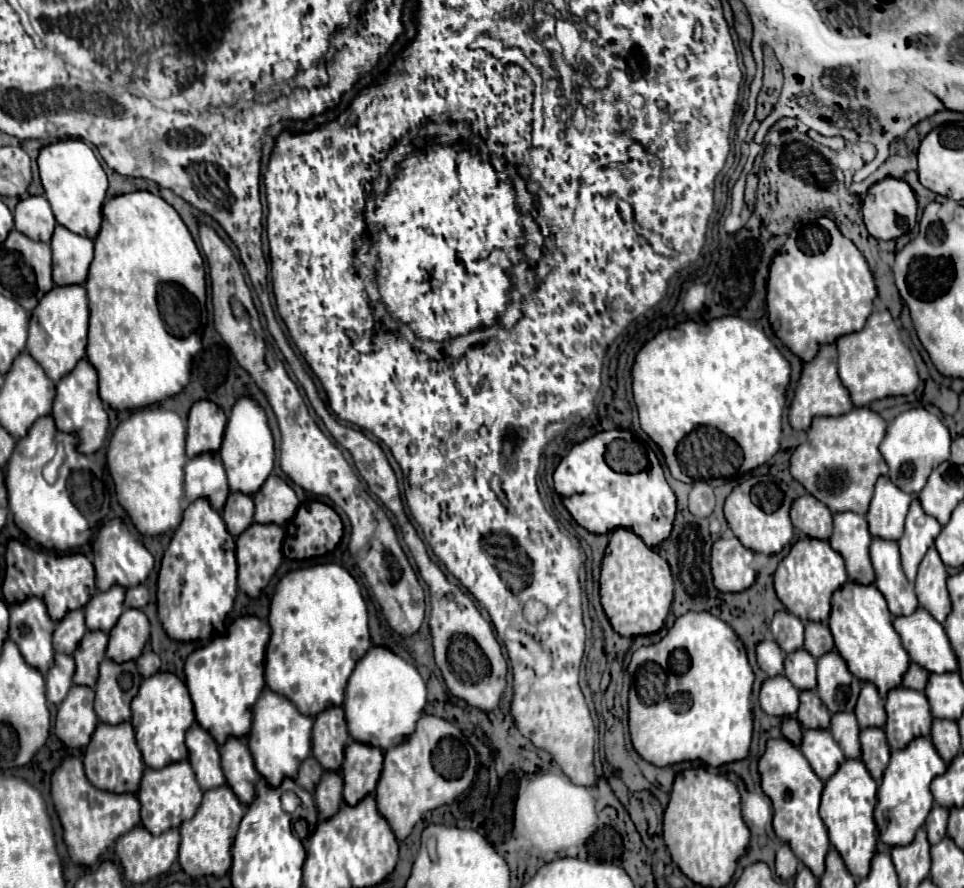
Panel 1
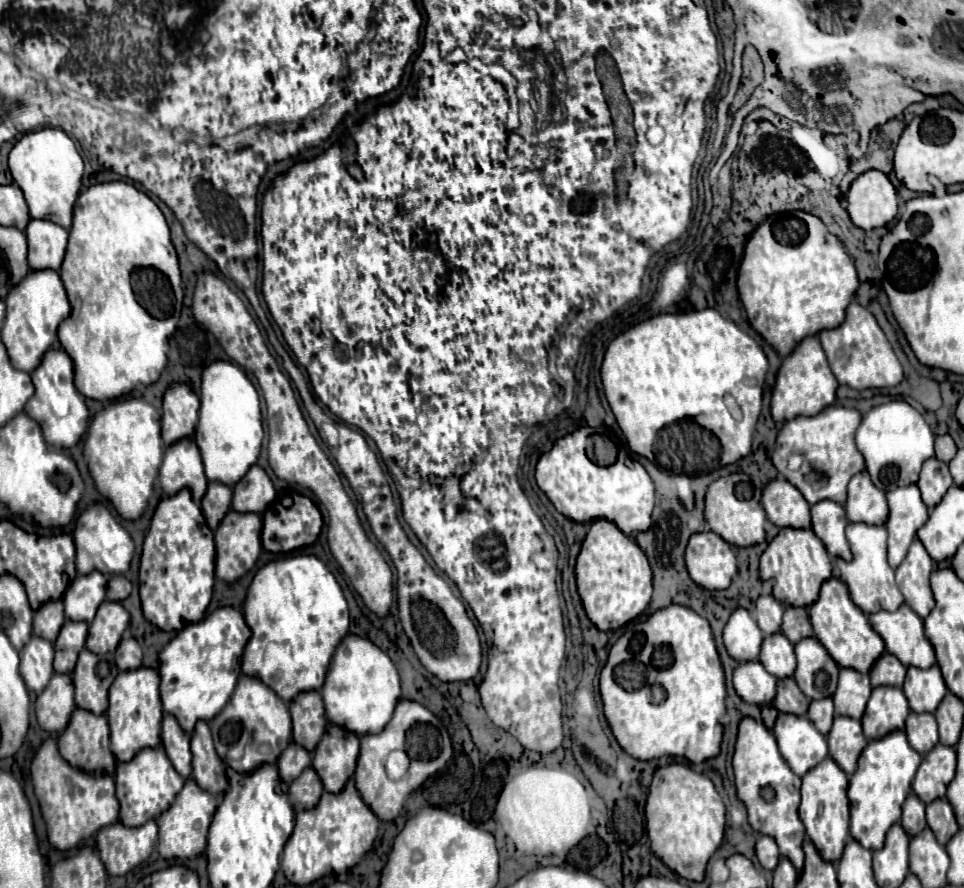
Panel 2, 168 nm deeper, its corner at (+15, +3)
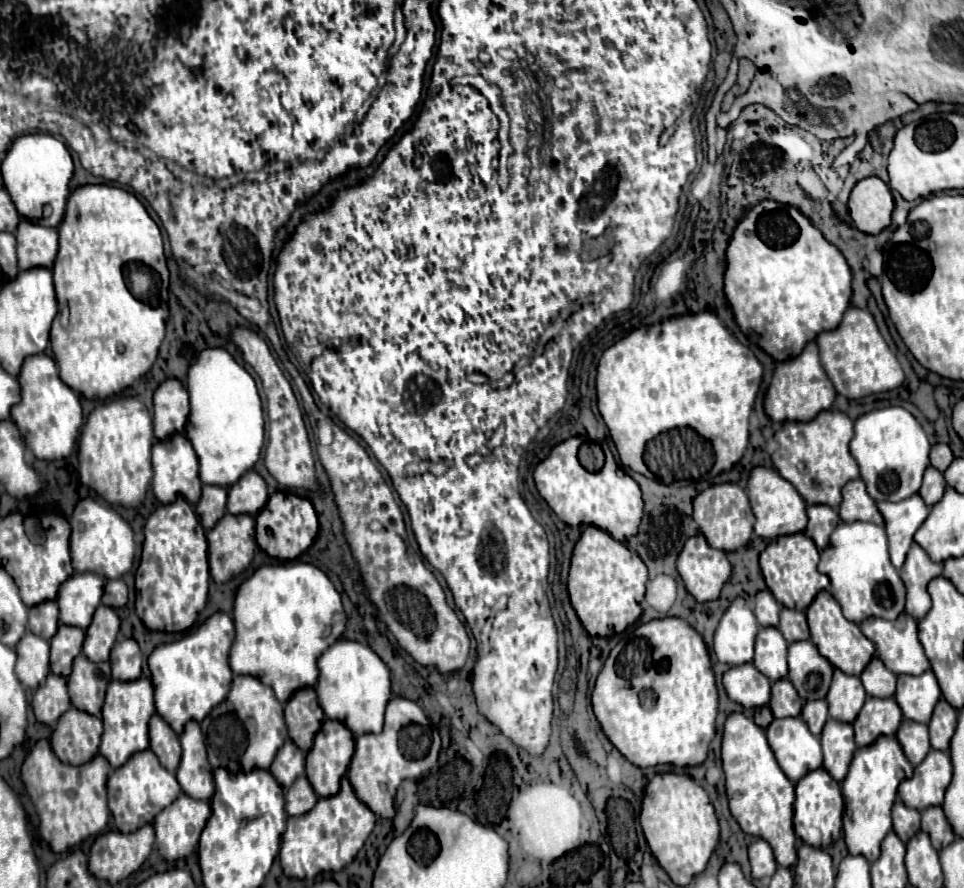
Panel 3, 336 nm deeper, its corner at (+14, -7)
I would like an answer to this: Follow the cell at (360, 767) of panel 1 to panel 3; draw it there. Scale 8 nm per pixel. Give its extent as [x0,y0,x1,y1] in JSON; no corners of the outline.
[305,720,355,796]

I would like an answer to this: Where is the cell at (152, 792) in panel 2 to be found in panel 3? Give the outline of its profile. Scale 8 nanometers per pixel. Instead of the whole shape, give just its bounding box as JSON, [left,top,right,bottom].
[107,750,181,832]

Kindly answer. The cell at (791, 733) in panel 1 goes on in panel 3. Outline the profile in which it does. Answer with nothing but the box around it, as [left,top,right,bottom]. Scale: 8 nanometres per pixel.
[753,706,773,728]

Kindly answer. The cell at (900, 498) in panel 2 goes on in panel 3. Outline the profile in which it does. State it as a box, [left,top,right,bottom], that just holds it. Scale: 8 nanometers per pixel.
[877,494,929,570]

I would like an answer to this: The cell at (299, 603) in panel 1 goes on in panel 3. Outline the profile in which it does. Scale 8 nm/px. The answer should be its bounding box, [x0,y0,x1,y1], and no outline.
[229,562,345,702]

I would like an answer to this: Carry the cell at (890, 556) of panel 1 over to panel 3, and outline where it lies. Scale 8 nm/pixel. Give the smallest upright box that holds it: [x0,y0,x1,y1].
[819,522,905,624]

